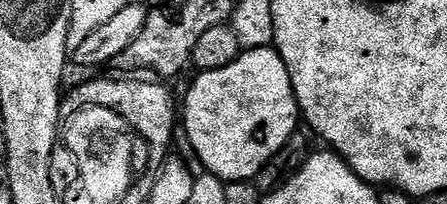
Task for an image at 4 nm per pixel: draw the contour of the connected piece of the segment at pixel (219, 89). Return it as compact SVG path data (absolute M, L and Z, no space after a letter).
M260 47L254 51L242 50L241 56L231 65L214 71L202 71L185 95L185 131L191 149L195 149L197 162L208 174L217 176L225 183L244 179L256 180L257 174L287 145L293 135L298 134L297 98L291 85L291 73L283 65L283 57L273 47Z

